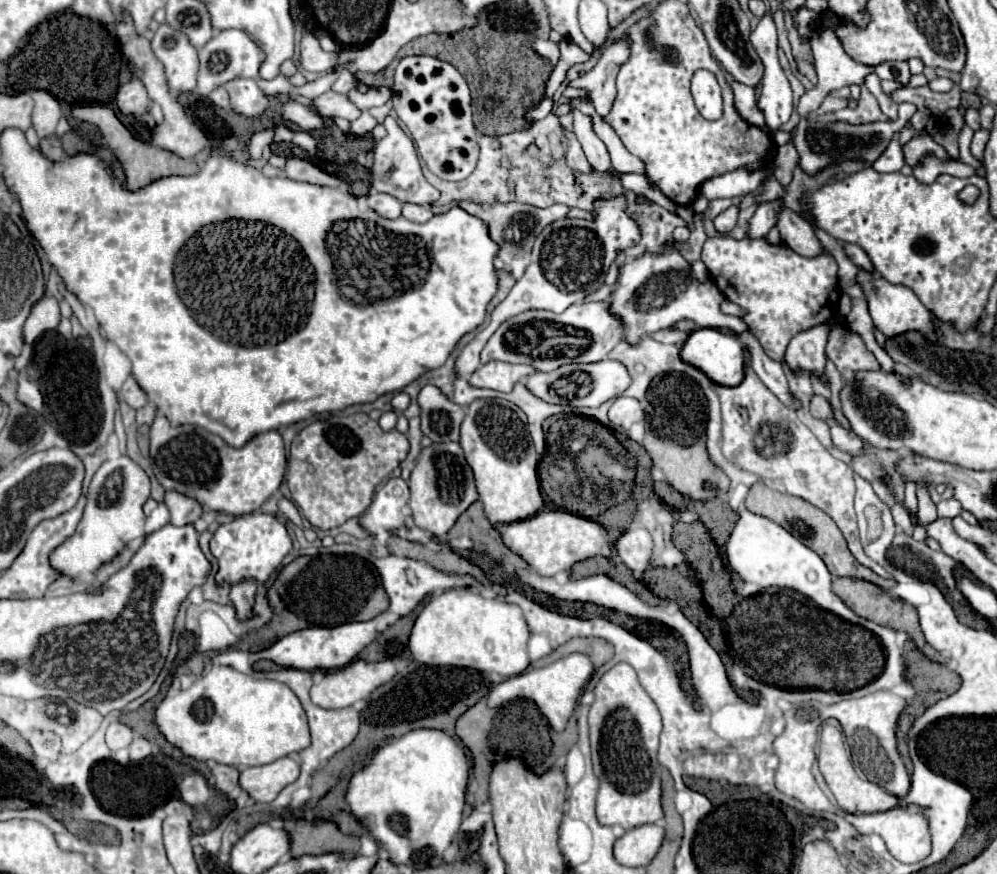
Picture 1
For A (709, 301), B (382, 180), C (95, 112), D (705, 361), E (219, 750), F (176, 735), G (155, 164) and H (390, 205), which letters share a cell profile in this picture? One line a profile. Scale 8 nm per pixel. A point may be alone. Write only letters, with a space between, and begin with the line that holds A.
A
B
C G
D
E F
H

